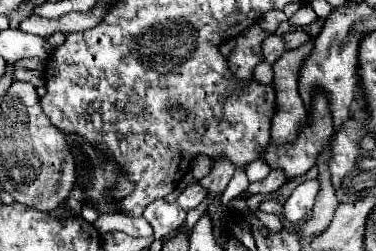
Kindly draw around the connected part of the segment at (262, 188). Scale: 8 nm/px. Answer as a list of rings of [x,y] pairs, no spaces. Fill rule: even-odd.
[[[273,170],[265,180],[251,184],[245,194],[247,194],[247,196],[251,196],[251,194],[271,194],[271,192],[279,190],[281,186],[285,186],[287,182],[289,182],[289,180],[287,180],[287,176],[285,176],[283,170]]]

